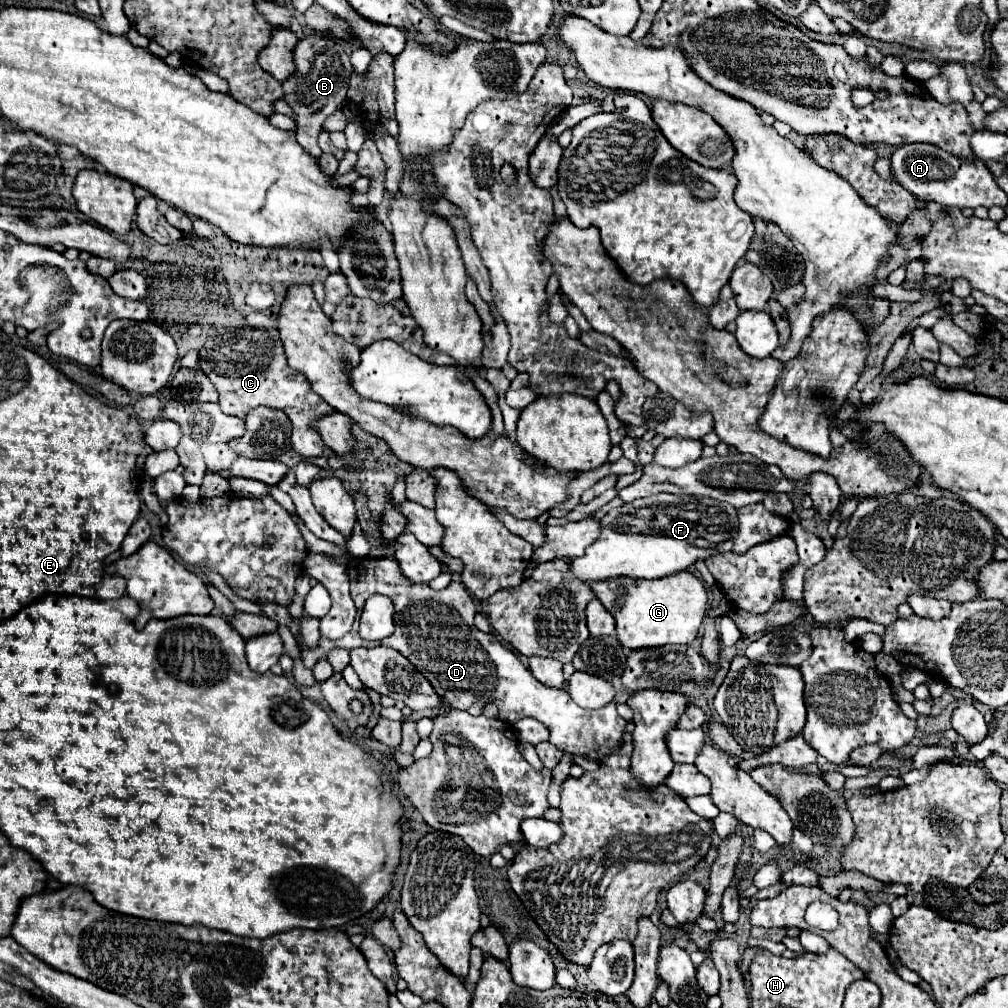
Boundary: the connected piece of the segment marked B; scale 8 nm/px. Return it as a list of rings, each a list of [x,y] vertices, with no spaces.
[[[309,34],[301,38],[293,50],[293,62],[295,72],[283,82],[283,98],[293,110],[293,118],[297,122],[297,142],[305,146],[309,154],[321,156],[321,148],[317,146],[317,134],[325,118],[335,110],[343,108],[353,66],[343,46],[337,40],[329,40],[321,34]]]

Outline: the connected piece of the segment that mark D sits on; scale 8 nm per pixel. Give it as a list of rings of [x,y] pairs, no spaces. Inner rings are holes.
[[[369,556],[349,562],[347,574],[357,614],[363,612],[365,600],[377,592],[393,598],[397,606],[397,628],[395,634],[385,638],[381,644],[399,650],[417,670],[421,670],[451,708],[469,710],[469,706],[479,698],[477,688],[493,688],[493,704],[497,704],[501,720],[515,724],[523,716],[537,718],[551,730],[553,746],[565,754],[605,760],[621,748],[627,720],[617,714],[615,702],[599,710],[585,710],[571,700],[569,692],[543,686],[521,664],[515,652],[505,648],[501,642],[491,640],[495,638],[493,634],[485,634],[475,628],[473,618],[477,608],[461,582],[451,582],[443,590],[433,590],[429,584],[411,584],[401,574],[395,558]]]

